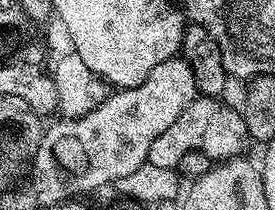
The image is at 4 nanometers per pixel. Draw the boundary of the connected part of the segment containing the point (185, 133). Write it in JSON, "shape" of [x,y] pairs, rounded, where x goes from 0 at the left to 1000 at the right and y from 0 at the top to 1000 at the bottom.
{"shape":[[[724,457],[702,481],[684,514],[625,586],[625,605],[611,605],[611,624],[596,624],[596,643],[567,643],[567,662],[553,681],[553,700],[531,743],[535,771],[567,795],[596,795],[600,805],[644,810],[655,757],[684,724],[687,710],[709,710],[742,733],[745,748],[767,757],[833,757],[862,748],[884,724],[880,705],[902,690],[895,643],[895,590],[880,562],[876,533],[862,514],[851,519],[836,500],[818,500],[818,476],[789,462]]]}

